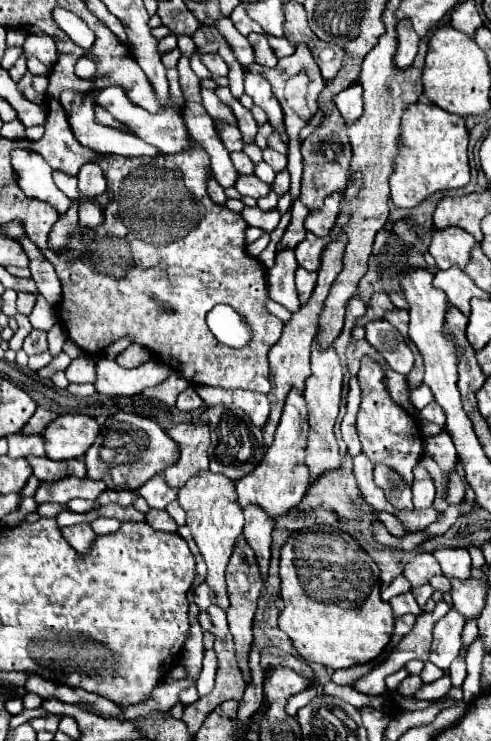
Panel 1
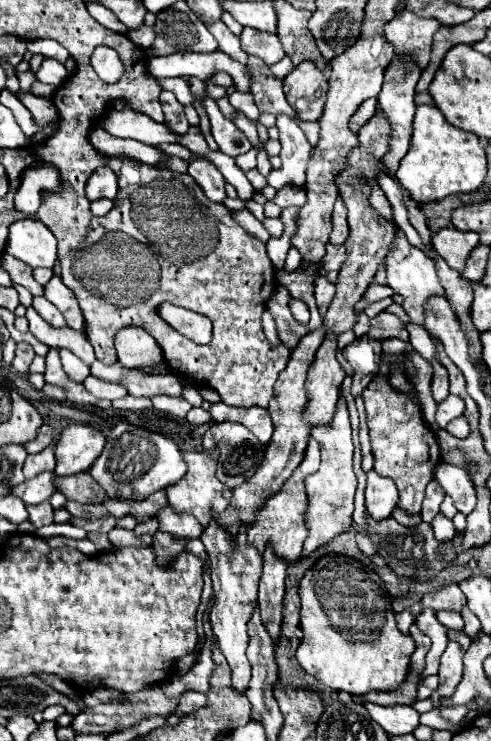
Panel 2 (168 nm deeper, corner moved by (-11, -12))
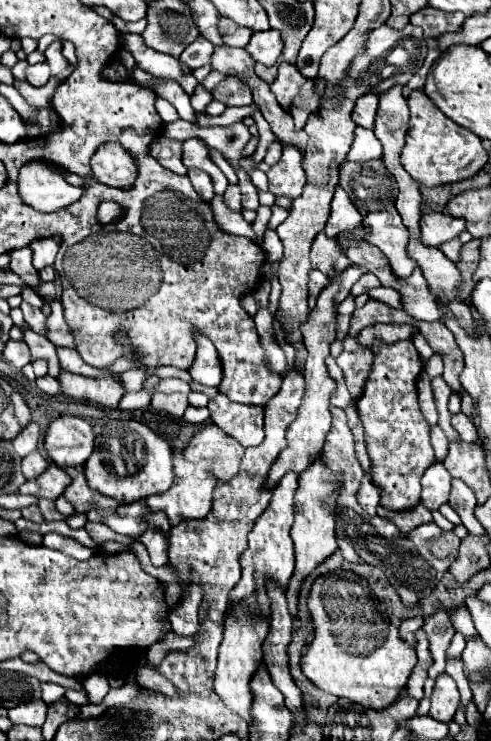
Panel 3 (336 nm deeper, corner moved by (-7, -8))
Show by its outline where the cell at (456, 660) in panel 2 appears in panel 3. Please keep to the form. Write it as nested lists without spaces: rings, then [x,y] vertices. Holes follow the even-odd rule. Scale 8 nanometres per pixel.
[[[443,674],[435,682],[435,690],[431,696],[431,710],[429,716],[433,720],[449,724],[459,708],[459,690],[455,680],[449,674]]]

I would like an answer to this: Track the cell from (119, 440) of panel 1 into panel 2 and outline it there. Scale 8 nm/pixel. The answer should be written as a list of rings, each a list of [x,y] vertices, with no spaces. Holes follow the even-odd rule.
[[[119,422],[103,448],[103,454],[91,466],[89,474],[95,482],[107,492],[109,498],[123,498],[123,500],[145,500],[149,494],[157,490],[165,490],[167,486],[181,480],[187,472],[187,464],[175,446],[173,440],[133,426],[129,422]]]

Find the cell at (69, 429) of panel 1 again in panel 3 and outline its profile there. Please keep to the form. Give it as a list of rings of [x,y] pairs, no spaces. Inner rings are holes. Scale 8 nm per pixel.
[[[77,416],[55,418],[45,432],[43,446],[47,456],[59,466],[81,468],[93,452],[95,434],[87,420]]]

